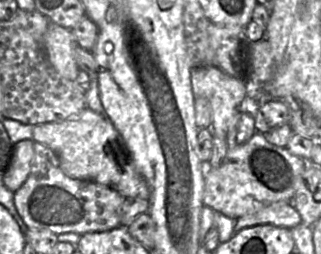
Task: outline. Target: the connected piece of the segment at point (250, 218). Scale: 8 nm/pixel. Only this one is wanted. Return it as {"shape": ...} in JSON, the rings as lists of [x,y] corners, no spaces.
{"shape":[[[275,202],[265,208],[247,214],[236,220],[235,233],[245,227],[260,224],[270,224],[277,227],[291,229],[302,222],[301,216],[289,202]]]}

